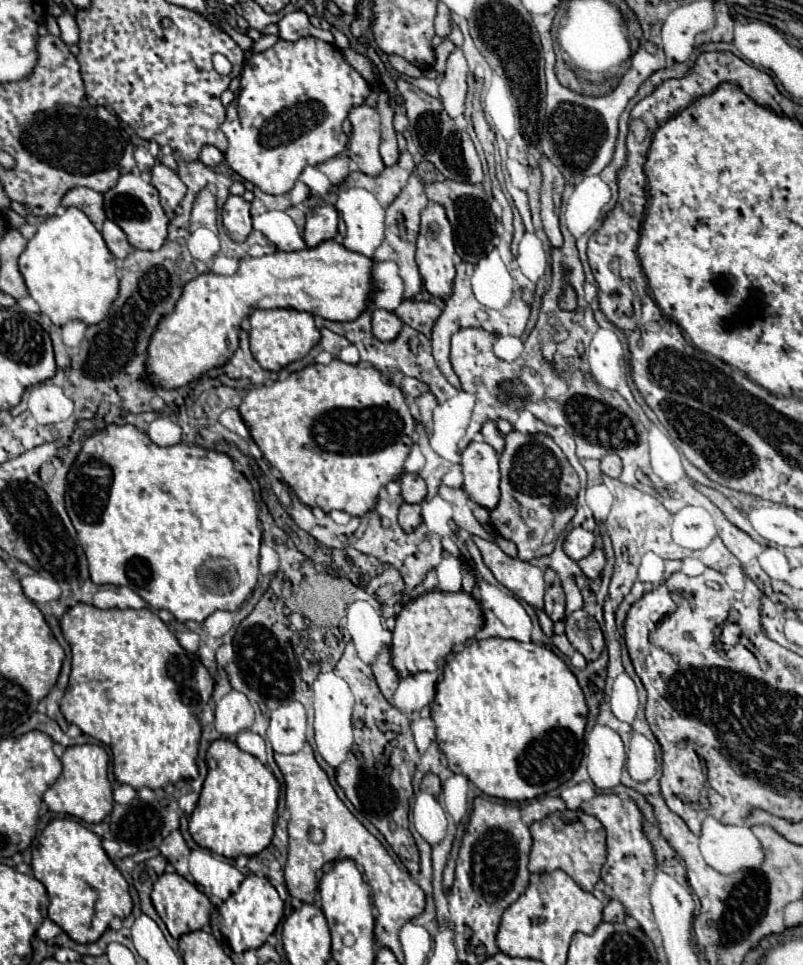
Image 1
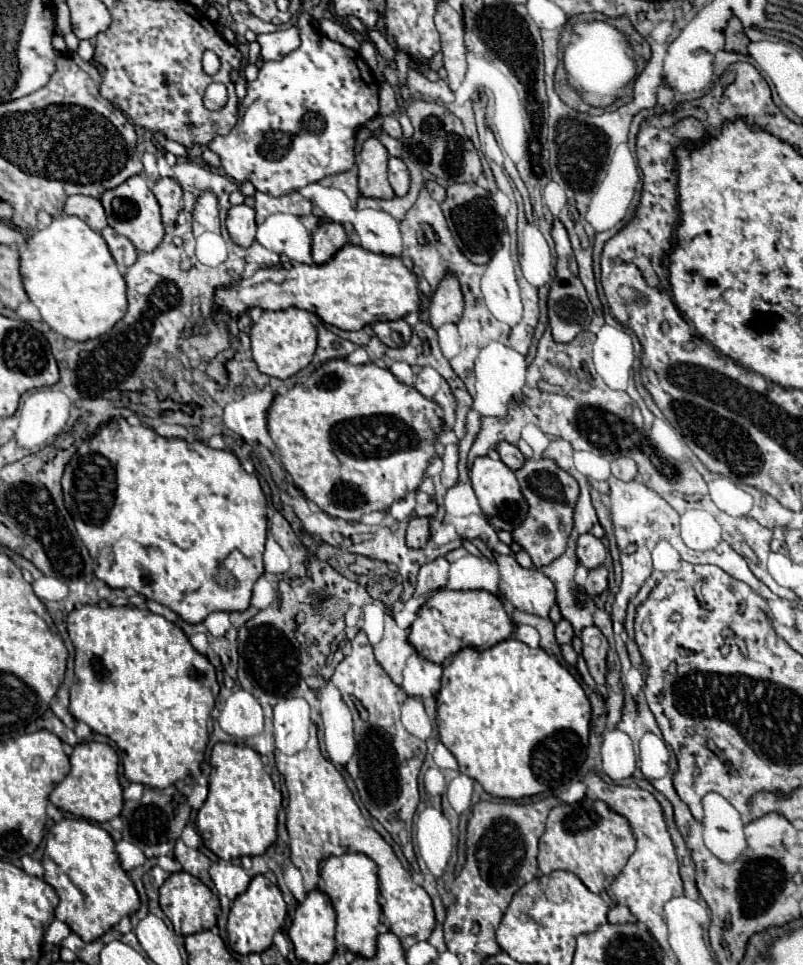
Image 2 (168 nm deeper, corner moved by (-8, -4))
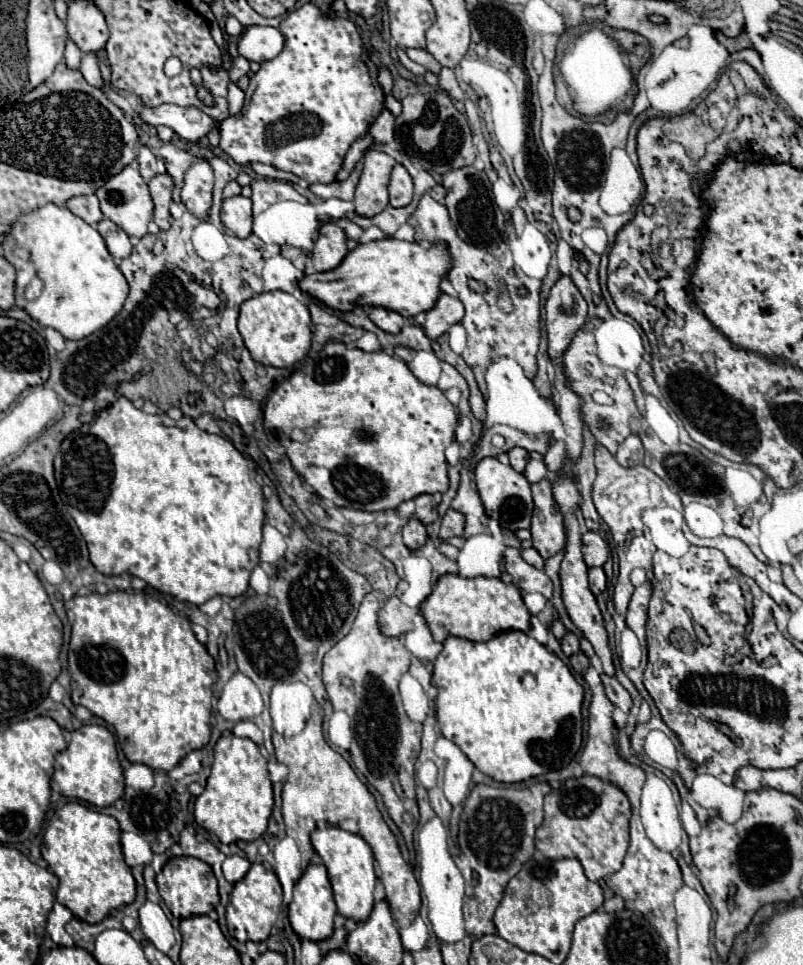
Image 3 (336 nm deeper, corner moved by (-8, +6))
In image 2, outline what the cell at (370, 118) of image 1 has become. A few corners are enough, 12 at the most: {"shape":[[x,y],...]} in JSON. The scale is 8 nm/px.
{"shape":[[367,138],[357,158],[359,190],[393,198],[387,148]]}

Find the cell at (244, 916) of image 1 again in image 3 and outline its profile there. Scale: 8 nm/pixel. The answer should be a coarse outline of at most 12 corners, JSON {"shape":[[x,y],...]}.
{"shape":[[251,864],[226,907],[240,942],[269,936],[283,902],[275,872]]}

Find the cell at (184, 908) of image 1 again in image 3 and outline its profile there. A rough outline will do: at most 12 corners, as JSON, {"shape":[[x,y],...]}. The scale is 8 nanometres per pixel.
{"shape":[[173,856],[157,888],[175,918],[219,904],[207,862]]}

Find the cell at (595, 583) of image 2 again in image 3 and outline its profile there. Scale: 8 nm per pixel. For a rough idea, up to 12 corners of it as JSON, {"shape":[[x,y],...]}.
{"shape":[[603,568],[589,570],[589,588],[597,596],[605,590]]}

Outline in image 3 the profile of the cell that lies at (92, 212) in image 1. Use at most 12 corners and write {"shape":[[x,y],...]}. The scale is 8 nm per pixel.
{"shape":[[95,194],[67,200],[67,208],[91,226],[103,220]]}

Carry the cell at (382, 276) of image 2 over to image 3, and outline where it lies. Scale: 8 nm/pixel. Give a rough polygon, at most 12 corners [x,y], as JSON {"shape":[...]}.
{"shape":[[445,242],[359,244],[303,292],[341,312],[427,312],[453,260]]}

